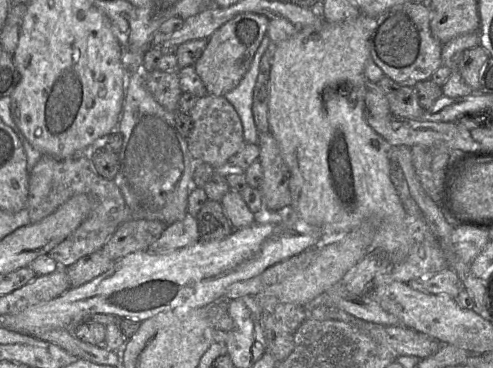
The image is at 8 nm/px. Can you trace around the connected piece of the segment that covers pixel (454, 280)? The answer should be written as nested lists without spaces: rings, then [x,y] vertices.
[[[451,267],[433,274],[423,274],[421,277],[409,281],[408,284],[425,293],[446,294],[453,298],[463,288],[459,276]]]

